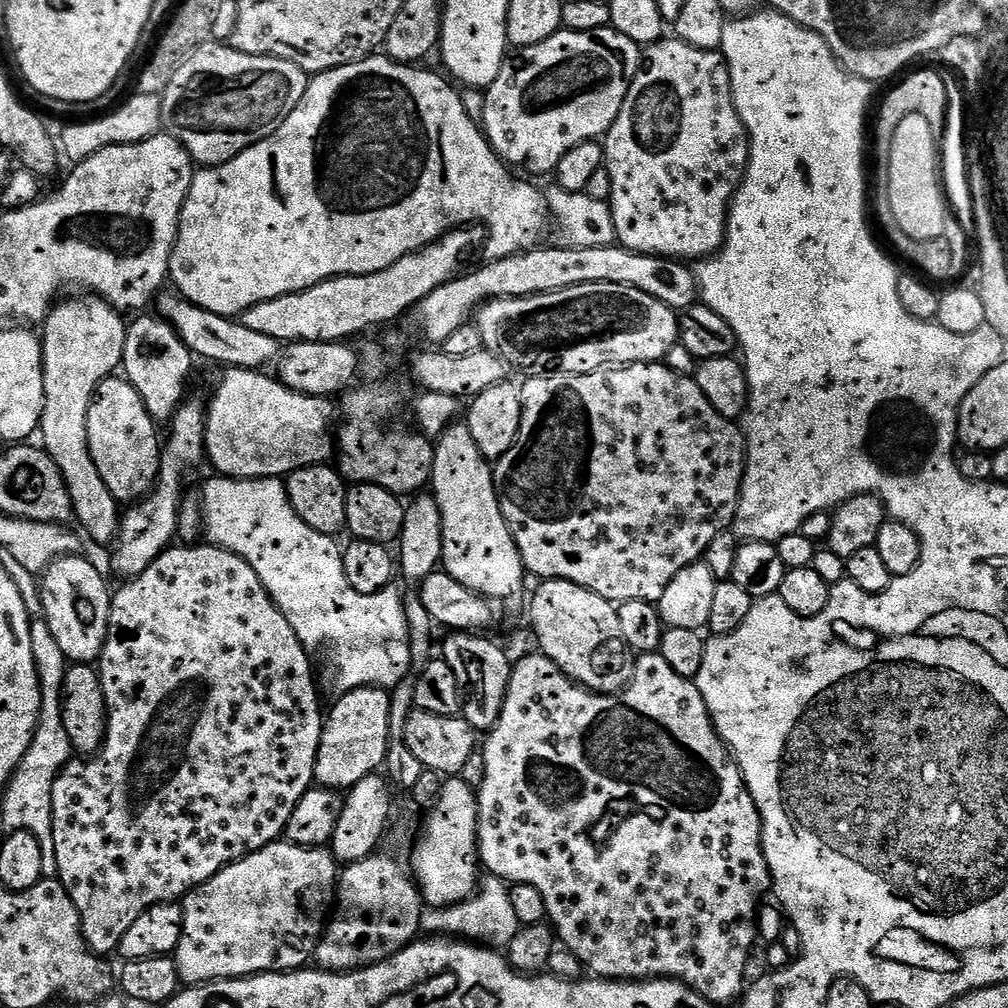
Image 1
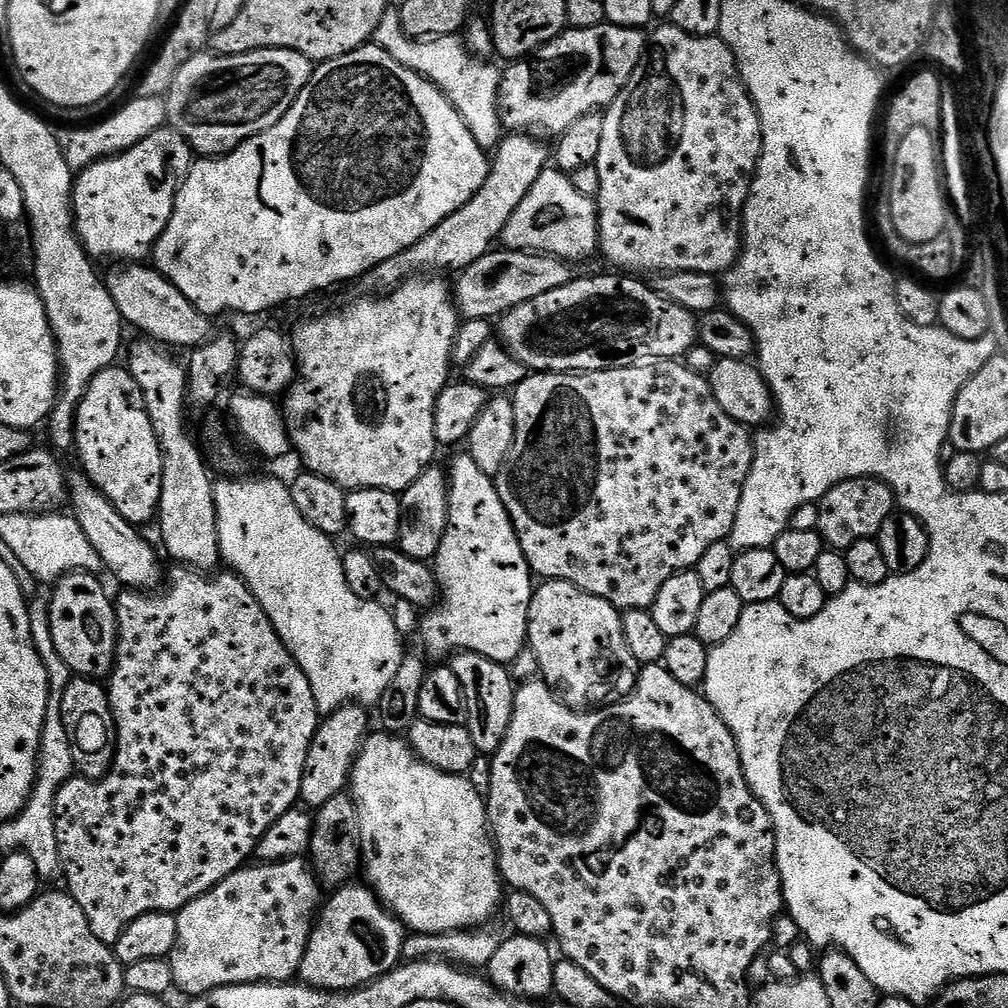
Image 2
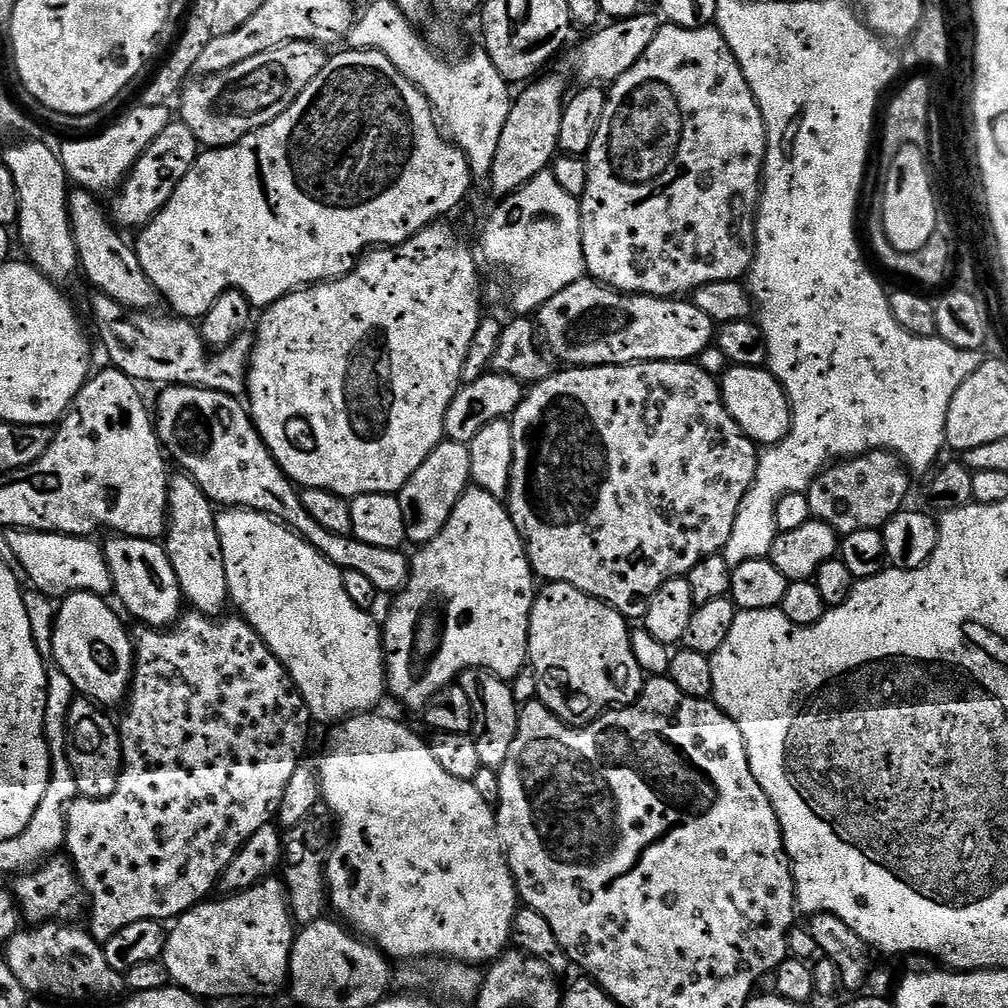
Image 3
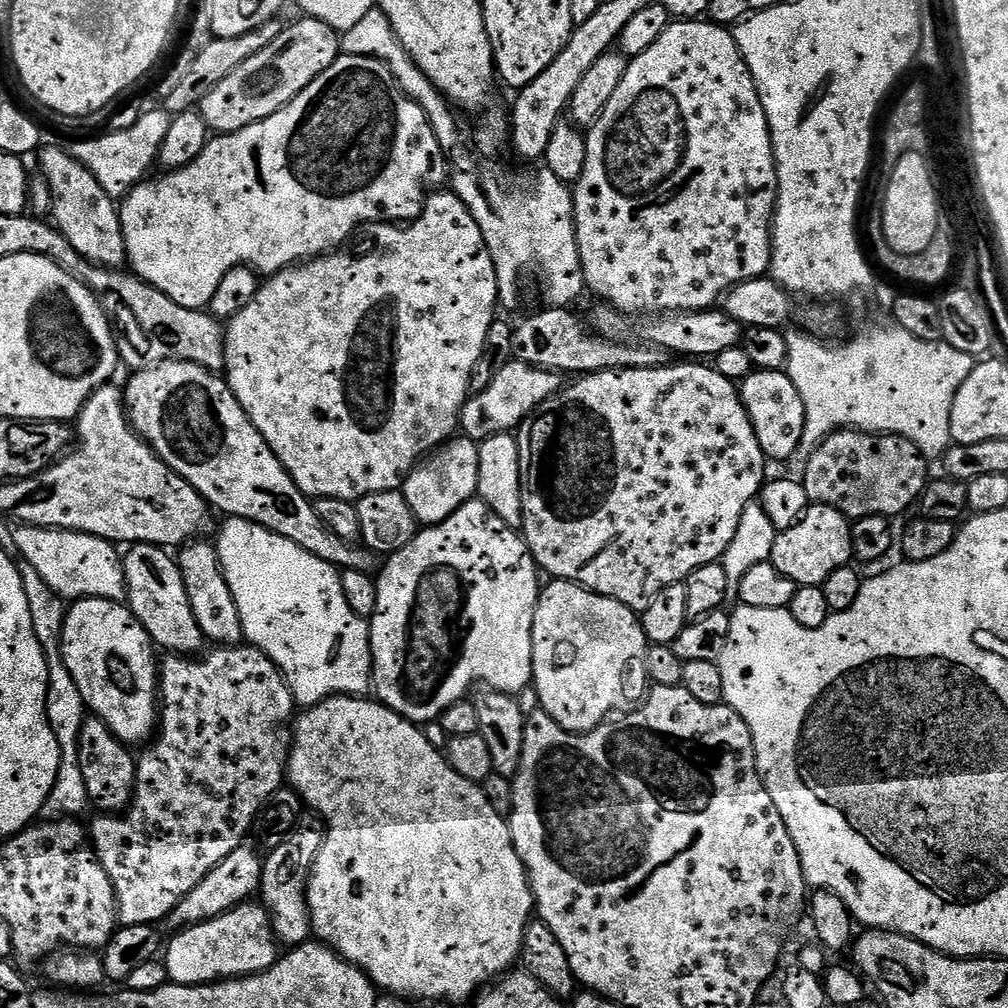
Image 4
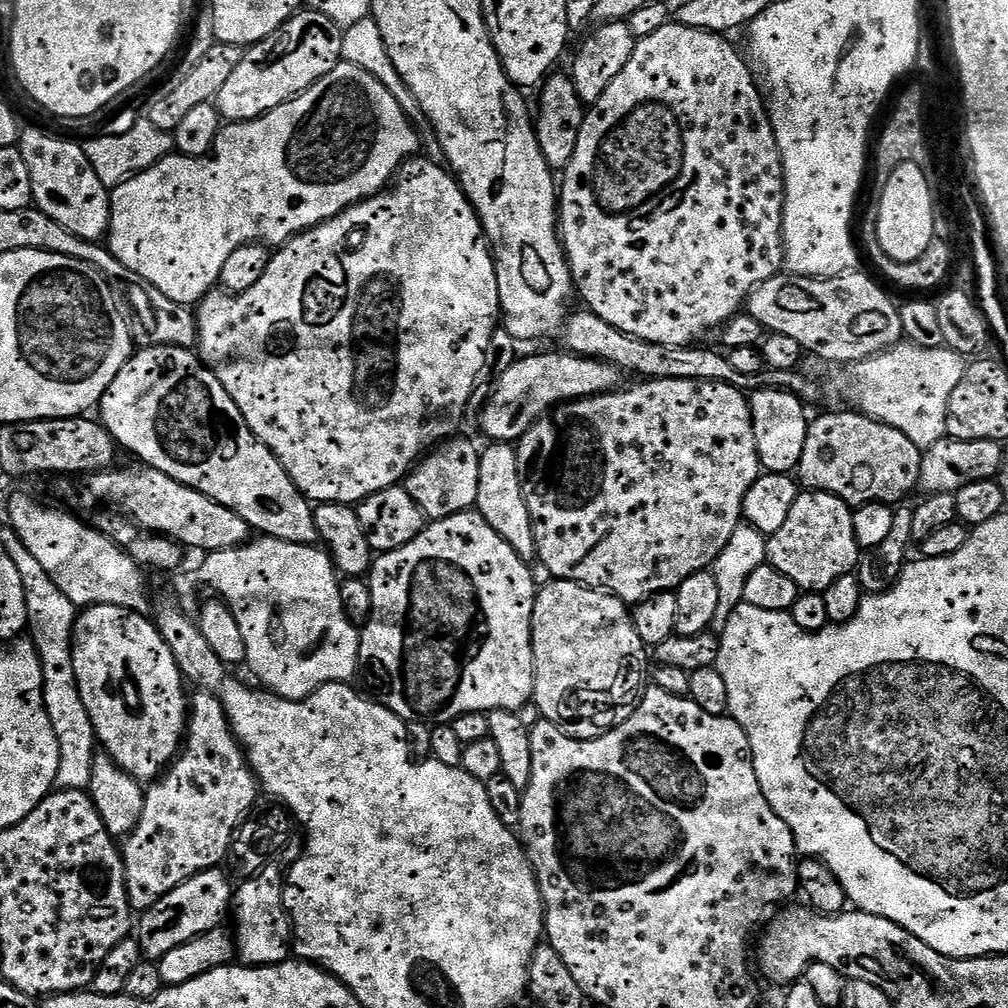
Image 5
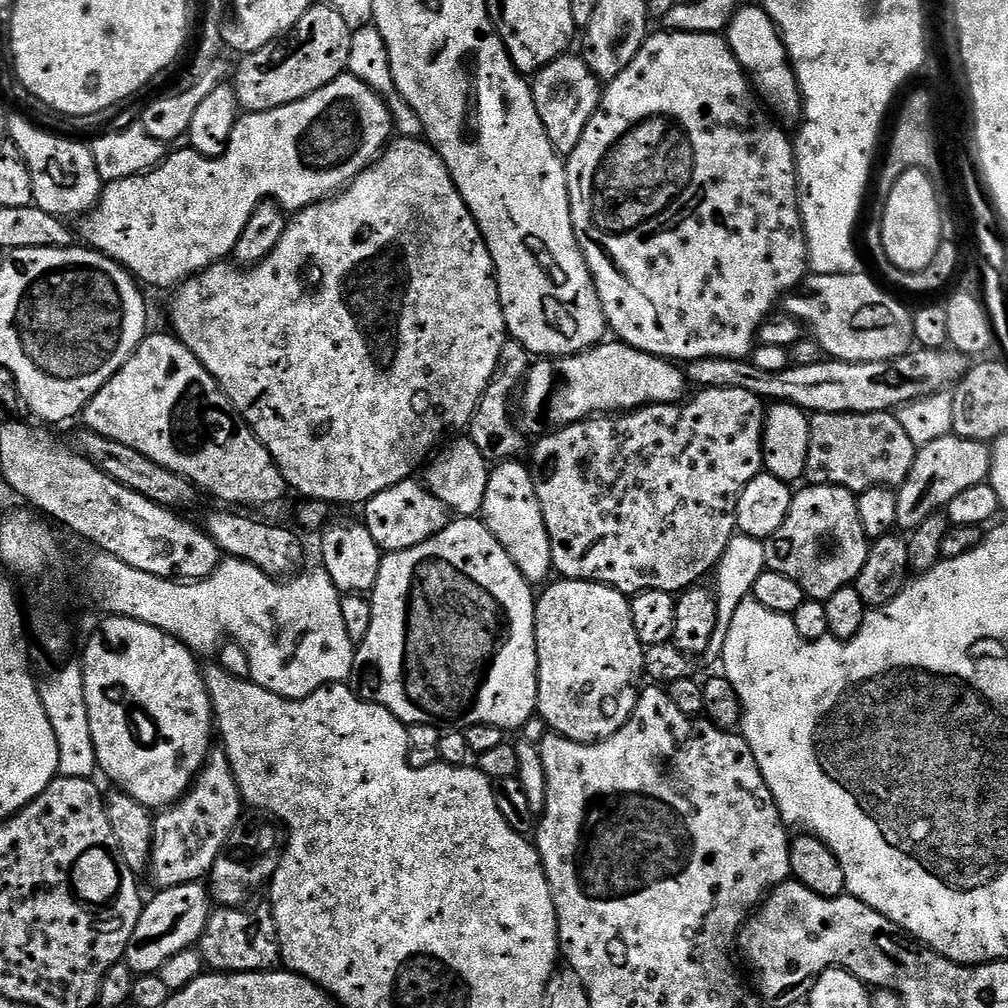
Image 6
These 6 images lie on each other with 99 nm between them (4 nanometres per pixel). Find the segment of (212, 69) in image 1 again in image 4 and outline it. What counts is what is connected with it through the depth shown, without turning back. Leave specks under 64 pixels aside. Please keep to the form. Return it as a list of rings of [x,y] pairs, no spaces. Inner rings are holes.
[[[299,18],[292,25],[281,27],[278,38],[266,46],[266,50],[258,50],[234,74],[229,74],[223,82],[218,82],[206,98],[202,98],[199,114],[213,133],[223,134],[237,132],[259,120],[270,118],[282,106],[286,106],[322,70],[329,68],[342,54],[340,50],[341,33],[335,32],[326,22],[311,18]]]

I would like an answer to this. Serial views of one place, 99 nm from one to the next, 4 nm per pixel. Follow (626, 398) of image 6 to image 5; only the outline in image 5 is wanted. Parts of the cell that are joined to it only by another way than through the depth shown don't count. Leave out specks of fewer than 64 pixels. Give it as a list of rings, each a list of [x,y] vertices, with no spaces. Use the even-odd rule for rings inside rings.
[[[567,350],[559,351],[540,352],[537,356],[521,355],[506,374],[498,377],[492,395],[480,412],[480,428],[489,436],[489,441],[497,444],[519,442],[552,409],[573,400],[614,392],[621,387],[622,372],[616,365],[588,356],[575,356]]]

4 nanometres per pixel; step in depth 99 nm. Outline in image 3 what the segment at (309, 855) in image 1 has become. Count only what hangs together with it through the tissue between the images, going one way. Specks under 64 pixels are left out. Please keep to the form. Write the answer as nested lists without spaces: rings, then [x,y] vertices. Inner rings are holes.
[[[269,878],[245,892],[234,892],[223,898],[225,900],[212,898],[201,902],[175,921],[176,929],[173,927],[169,931],[162,957],[169,981],[205,1002],[220,1000],[223,996],[272,996],[283,988],[285,991],[290,980],[288,967],[298,928],[283,879]]]

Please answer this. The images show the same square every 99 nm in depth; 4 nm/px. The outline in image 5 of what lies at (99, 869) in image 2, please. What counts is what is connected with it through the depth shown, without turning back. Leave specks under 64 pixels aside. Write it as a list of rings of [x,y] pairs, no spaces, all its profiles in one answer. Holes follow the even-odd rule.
[[[203,690],[195,694],[197,696],[193,695],[190,700],[188,730],[182,751],[167,771],[145,791],[142,818],[122,844],[128,901],[140,914],[154,906],[158,898],[170,894],[174,886],[182,886],[182,882],[194,878],[202,870],[223,865],[228,849],[232,846],[232,837],[256,804],[258,781],[248,764],[244,749],[228,727],[222,702]]]

